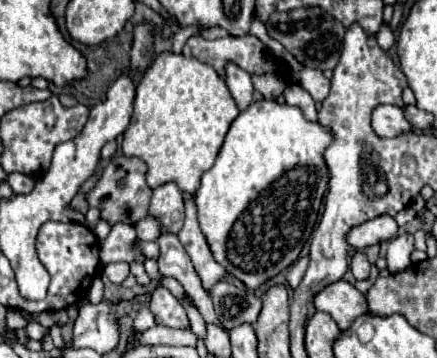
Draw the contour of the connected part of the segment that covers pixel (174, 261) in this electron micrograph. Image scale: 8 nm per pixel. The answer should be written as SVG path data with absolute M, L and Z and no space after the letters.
M163 234L159 238L159 272L161 276L171 276L175 278L187 292L187 296L195 302L195 306L199 308L201 316L207 322L217 322L217 316L213 312L213 302L211 302L211 294L209 290L203 288L203 282L199 278L199 274L195 272L189 254L185 252L183 244L179 242L179 238L175 234Z

